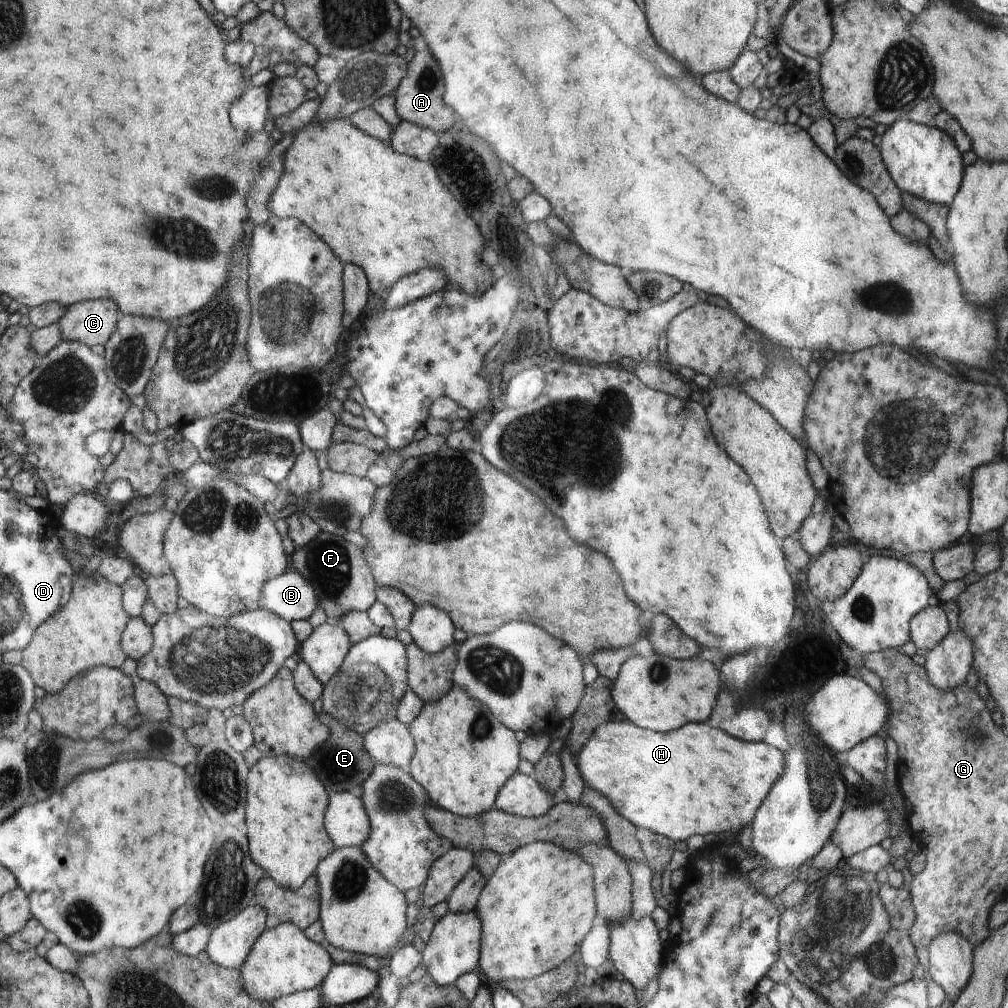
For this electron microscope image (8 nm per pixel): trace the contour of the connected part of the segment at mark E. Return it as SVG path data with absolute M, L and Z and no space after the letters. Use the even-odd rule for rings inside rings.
M324 710L320 712L318 718L322 724L328 722L331 735L327 742L318 746L310 756L310 760L316 760L314 772L318 772L318 776L322 776L322 784L326 784L326 788L330 788L332 793L346 792L352 788L361 787L361 784L364 784L369 775L373 774L379 763L369 755L369 752L366 752L364 737L338 722ZM324 772L326 772L326 778L324 778Z

